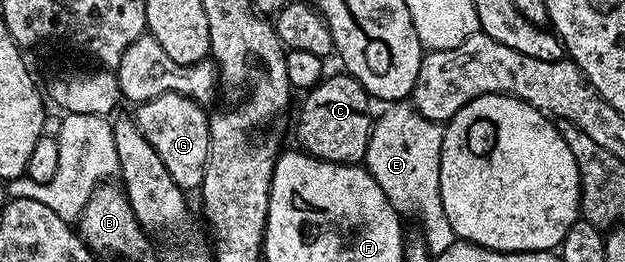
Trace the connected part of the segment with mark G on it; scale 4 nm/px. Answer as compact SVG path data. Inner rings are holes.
M167 92L153 100L145 100L135 111L136 124L142 130L146 142L158 150L158 158L166 162L170 178L174 178L174 182L178 182L178 186L185 190L199 189L206 174L209 113L189 96L177 92Z

